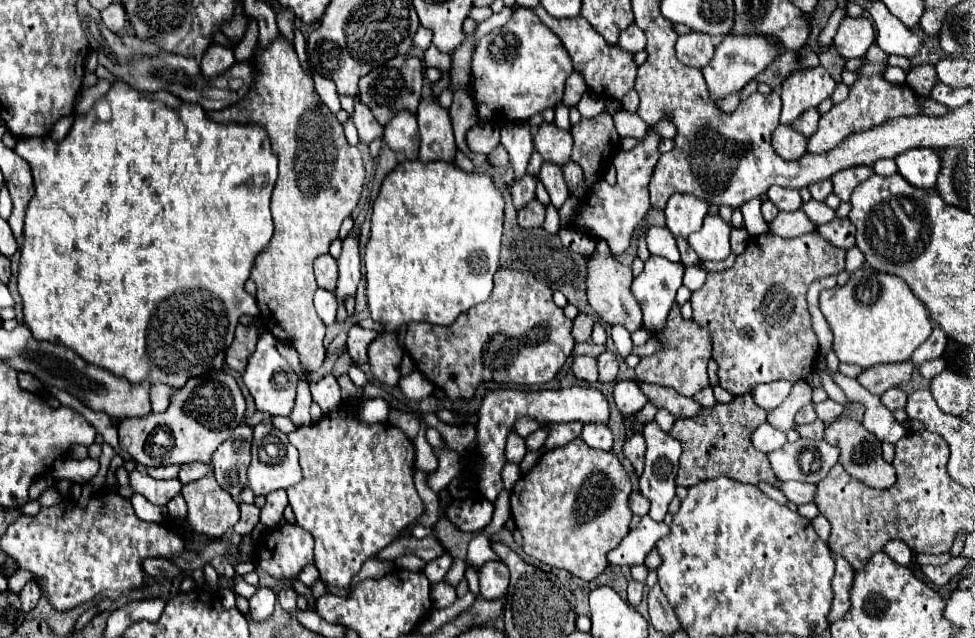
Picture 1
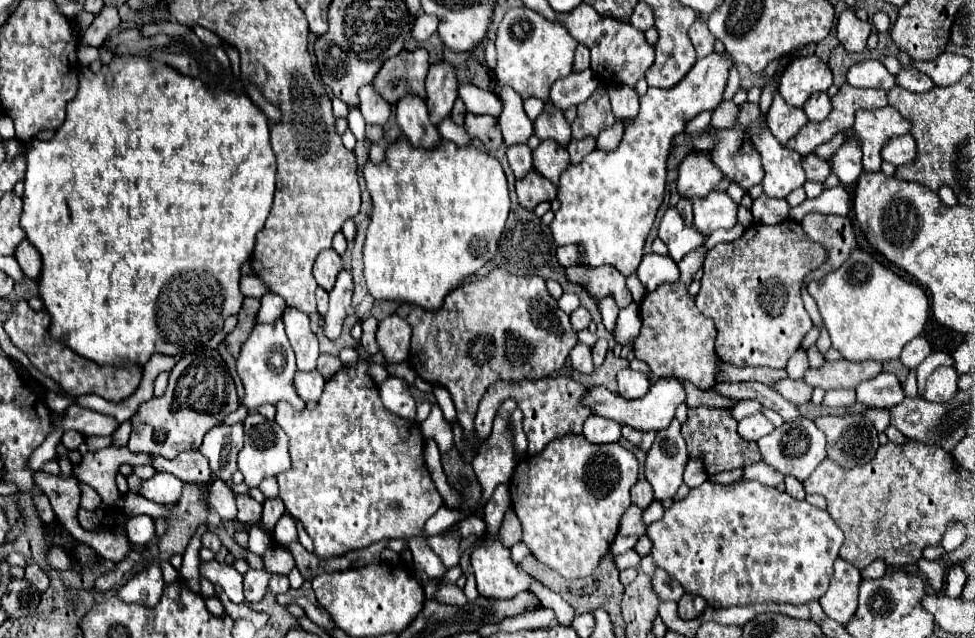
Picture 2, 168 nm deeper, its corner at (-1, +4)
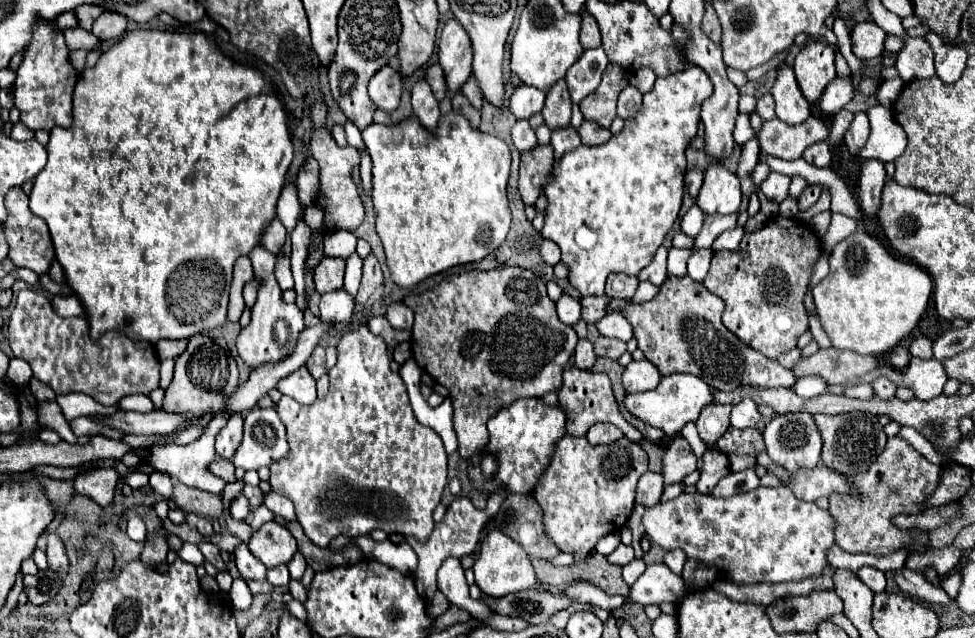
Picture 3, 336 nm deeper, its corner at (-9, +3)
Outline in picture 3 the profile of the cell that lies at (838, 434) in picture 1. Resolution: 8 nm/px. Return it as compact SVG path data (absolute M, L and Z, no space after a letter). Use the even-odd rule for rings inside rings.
M845 412L837 416L827 416L827 414L815 414L815 424L821 432L823 438L823 448L821 448L821 460L829 468L841 472L841 474L861 474L867 472L869 464L877 460L881 450L885 448L885 432L883 426L879 424L879 418L875 414L867 412Z

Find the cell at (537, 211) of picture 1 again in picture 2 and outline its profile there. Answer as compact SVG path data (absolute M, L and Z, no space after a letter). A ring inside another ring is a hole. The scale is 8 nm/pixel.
M531 171L525 179L517 181L517 197L527 211L533 211L541 201L549 201L555 195L557 195L557 187L545 181L535 171Z

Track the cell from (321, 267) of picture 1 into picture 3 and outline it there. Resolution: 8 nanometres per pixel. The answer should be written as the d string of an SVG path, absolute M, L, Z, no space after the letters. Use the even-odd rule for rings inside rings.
M325 256L319 266L315 268L315 288L319 294L331 292L333 288L343 286L343 272L345 272L345 260L343 258L331 258Z

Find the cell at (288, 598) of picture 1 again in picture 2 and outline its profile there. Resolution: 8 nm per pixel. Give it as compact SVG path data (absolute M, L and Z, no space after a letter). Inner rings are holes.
M271 575L271 581L269 581L269 589L279 595L279 593L287 593L289 591L289 579L285 575Z

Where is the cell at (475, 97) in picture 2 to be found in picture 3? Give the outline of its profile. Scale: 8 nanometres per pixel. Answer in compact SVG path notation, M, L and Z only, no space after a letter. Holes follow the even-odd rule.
M523 84L523 86L517 86L515 94L511 96L509 108L515 114L515 118L531 118L543 108L543 100L545 100L545 92Z

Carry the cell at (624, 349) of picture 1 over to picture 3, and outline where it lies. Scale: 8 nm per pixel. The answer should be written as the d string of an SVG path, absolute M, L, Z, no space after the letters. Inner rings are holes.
M687 66L679 74L657 78L655 86L643 94L641 112L625 120L625 126L617 136L601 146L581 144L553 162L553 180L547 180L543 188L547 206L541 234L561 248L561 262L569 268L569 284L583 296L605 292L605 278L611 272L639 274L673 228L685 194L685 150L697 134L701 100L705 100L709 92L713 92L711 80L697 66Z

